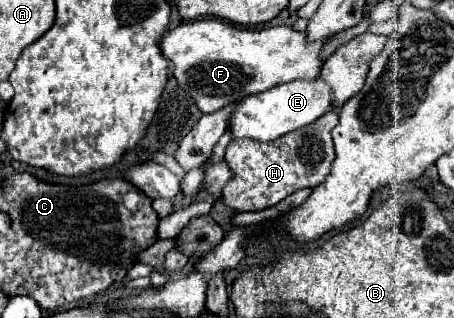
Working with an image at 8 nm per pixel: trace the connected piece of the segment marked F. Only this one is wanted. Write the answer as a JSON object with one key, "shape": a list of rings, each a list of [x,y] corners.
{"shape":[[[204,18],[196,22],[184,22],[172,30],[166,30],[160,40],[162,54],[172,62],[172,76],[178,80],[178,86],[190,94],[196,102],[196,106],[206,112],[216,112],[218,108],[226,106],[228,102],[242,100],[250,94],[264,92],[272,86],[292,82],[292,80],[312,80],[320,74],[320,50],[326,44],[326,40],[320,42],[308,42],[304,32],[296,32],[290,26],[274,26],[274,28],[262,28],[262,30],[244,30],[236,28],[232,24],[226,24],[220,18]]]}

